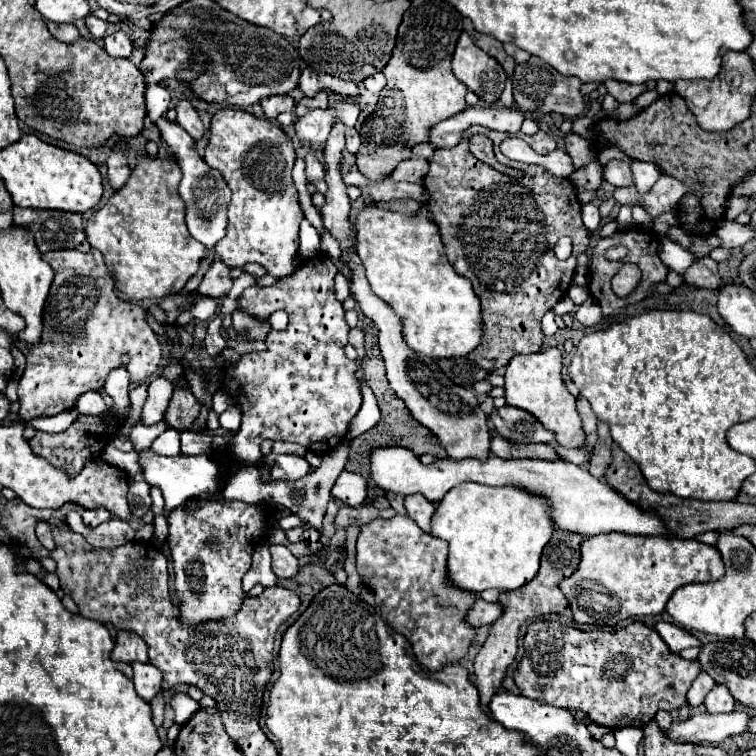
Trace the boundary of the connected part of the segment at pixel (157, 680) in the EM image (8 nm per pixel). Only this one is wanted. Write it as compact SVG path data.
M132 663L132 669L134 669L134 687L136 687L136 693L150 701L156 693L162 691L160 683L162 683L162 671L158 667L154 667L152 663Z

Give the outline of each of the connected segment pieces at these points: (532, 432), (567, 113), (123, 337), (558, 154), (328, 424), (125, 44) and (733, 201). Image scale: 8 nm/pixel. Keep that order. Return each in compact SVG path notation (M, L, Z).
M504 405L490 413L492 427L512 443L552 443L554 433L546 431L536 417L512 405Z
M530 57L526 63L516 65L514 71L514 101L520 111L542 111L542 113L560 113L566 119L576 119L584 111L584 99L580 95L580 79L564 77L548 67L546 61Z
M90 249L88 253L80 251L50 251L44 253L44 261L50 263L54 269L54 281L44 305L44 323L42 323L42 339L36 345L14 341L16 347L26 357L26 371L20 379L18 387L18 401L20 401L20 419L30 421L36 417L52 417L62 411L68 411L76 405L78 397L86 391L102 391L104 379L112 369L122 367L120 357L122 353L130 353L130 363L126 365L132 383L142 383L150 379L158 371L160 363L160 343L154 331L148 327L144 319L144 309L122 301L114 293L114 279L102 259L102 253Z
M556 149L556 151L552 151L550 155L538 155L538 153L534 153L532 163L550 169L550 171L552 171L554 175L558 175L558 177L566 177L566 175L570 175L570 173L574 171L570 155L568 155L566 151L562 151L562 149Z
M318 255L308 259L304 267L292 277L278 279L272 287L254 285L246 289L240 299L240 307L258 319L266 319L280 309L288 313L288 327L284 331L272 329L268 333L266 351L242 355L238 363L234 363L224 371L224 389L232 395L232 401L242 409L242 425L238 429L238 435L232 439L230 449L236 455L236 459L246 465L260 461L262 457L260 443L264 439L300 443L308 451L320 455L332 451L332 447L336 447L336 443L344 439L350 421L354 419L354 415L362 405L358 361L350 361L344 355L350 327L344 319L344 307L334 295L336 273L338 273L336 265L326 255Z
M114 31L112 35L104 37L104 49L108 55L112 57L120 57L120 59L128 59L132 55L132 41L124 31Z
M732 195L728 199L728 209L726 209L726 219L734 221L740 213L744 213L748 209L748 201L750 197L748 195Z

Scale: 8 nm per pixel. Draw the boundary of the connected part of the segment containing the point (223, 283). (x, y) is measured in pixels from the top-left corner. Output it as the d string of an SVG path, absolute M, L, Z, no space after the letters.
M216 259L212 263L210 271L204 275L204 279L202 279L200 287L198 287L198 293L208 295L204 291L218 291L218 295L226 295L230 291L230 287L232 287L232 279L228 277L228 273L230 273L230 269L220 259Z

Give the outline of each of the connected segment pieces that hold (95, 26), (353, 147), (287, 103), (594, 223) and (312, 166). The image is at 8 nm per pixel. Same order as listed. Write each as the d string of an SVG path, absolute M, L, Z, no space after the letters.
M88 15L86 17L86 27L88 27L88 31L92 33L94 39L102 39L106 35L108 23L102 21L102 19L98 19L98 17L94 17L94 15Z
M346 128L346 151L356 155L358 153L358 147L360 147L360 133L355 128Z
M272 95L268 99L262 99L260 107L262 107L266 119L276 119L282 111L294 109L294 99L290 95Z
M592 203L582 205L581 217L582 221L584 221L584 227L586 227L590 233L594 233L594 231L600 229L602 219L600 219L600 211L598 211L596 205Z
M316 155L314 157L306 157L304 161L306 161L306 177L308 177L308 181L324 179L324 165L316 159Z

